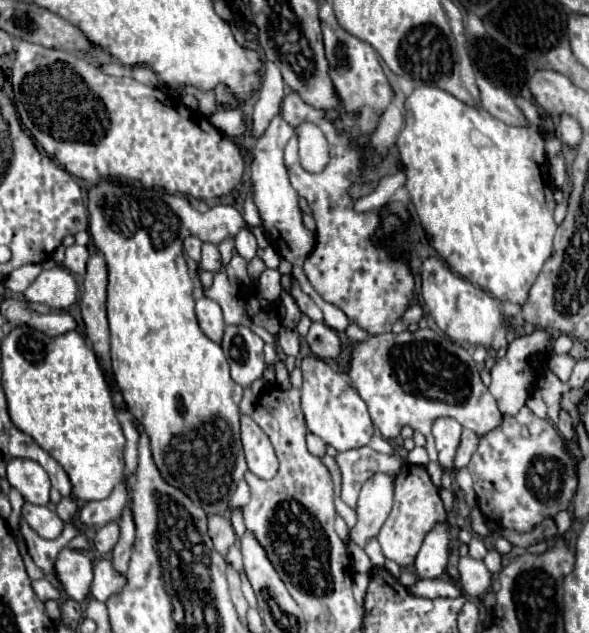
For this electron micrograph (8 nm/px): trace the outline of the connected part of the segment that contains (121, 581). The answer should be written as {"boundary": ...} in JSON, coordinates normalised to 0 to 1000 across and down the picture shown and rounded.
{"boundary":[[[170,885],[160,891],[160,916],[156,916],[156,929],[153,938],[156,945],[180,951],[190,938],[204,935],[214,923],[214,913],[204,910],[187,885]]]}

